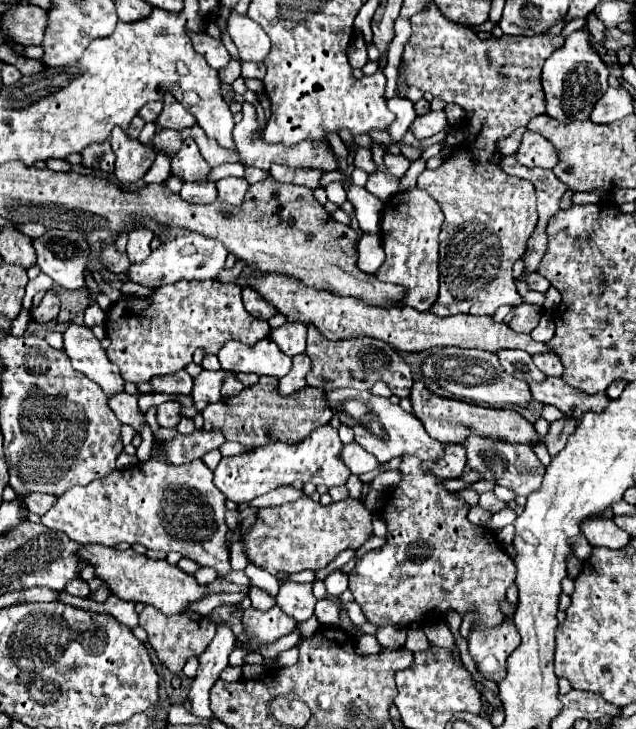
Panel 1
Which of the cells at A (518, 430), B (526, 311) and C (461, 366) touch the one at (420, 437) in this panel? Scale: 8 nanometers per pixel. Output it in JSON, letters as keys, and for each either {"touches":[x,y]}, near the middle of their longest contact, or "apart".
{"A":{"touches":[426,430]},"B":"apart","C":"apart"}

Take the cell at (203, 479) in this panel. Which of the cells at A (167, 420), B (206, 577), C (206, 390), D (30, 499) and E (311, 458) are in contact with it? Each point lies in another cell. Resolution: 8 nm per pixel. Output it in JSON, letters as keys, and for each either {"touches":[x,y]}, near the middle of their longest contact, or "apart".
{"A":"apart","B":{"touches":[212,568]},"C":"apart","D":{"touches":[50,507]},"E":{"touches":[216,486]}}

